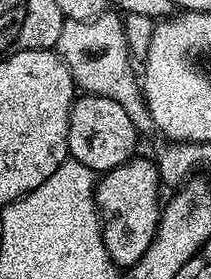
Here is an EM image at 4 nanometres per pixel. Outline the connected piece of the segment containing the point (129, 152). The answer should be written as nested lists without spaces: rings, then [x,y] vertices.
[[[82,94],[75,99],[70,108],[68,122],[68,156],[76,162],[84,162],[88,170],[95,174],[110,172],[116,166],[128,162],[138,148],[140,133],[127,111],[119,102],[103,96]]]

